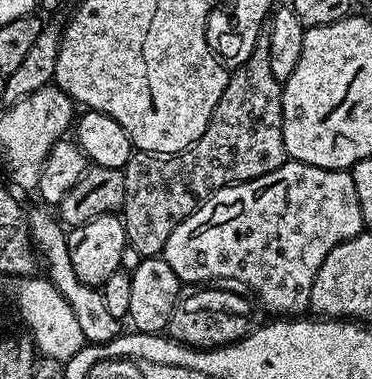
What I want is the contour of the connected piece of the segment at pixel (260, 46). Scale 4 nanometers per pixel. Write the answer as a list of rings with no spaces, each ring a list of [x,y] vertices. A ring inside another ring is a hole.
[[[270,25],[263,26],[253,52],[249,52],[249,60],[230,71],[225,92],[221,92],[221,100],[217,108],[213,108],[213,116],[205,132],[192,146],[179,154],[164,156],[133,152],[129,156],[122,169],[125,176],[125,204],[121,217],[127,233],[127,245],[132,251],[139,253],[140,259],[162,255],[165,240],[169,240],[173,228],[177,228],[181,220],[188,218],[204,200],[221,188],[265,176],[288,161],[283,139],[283,88],[277,76],[273,76],[273,68],[269,68],[270,31]]]

